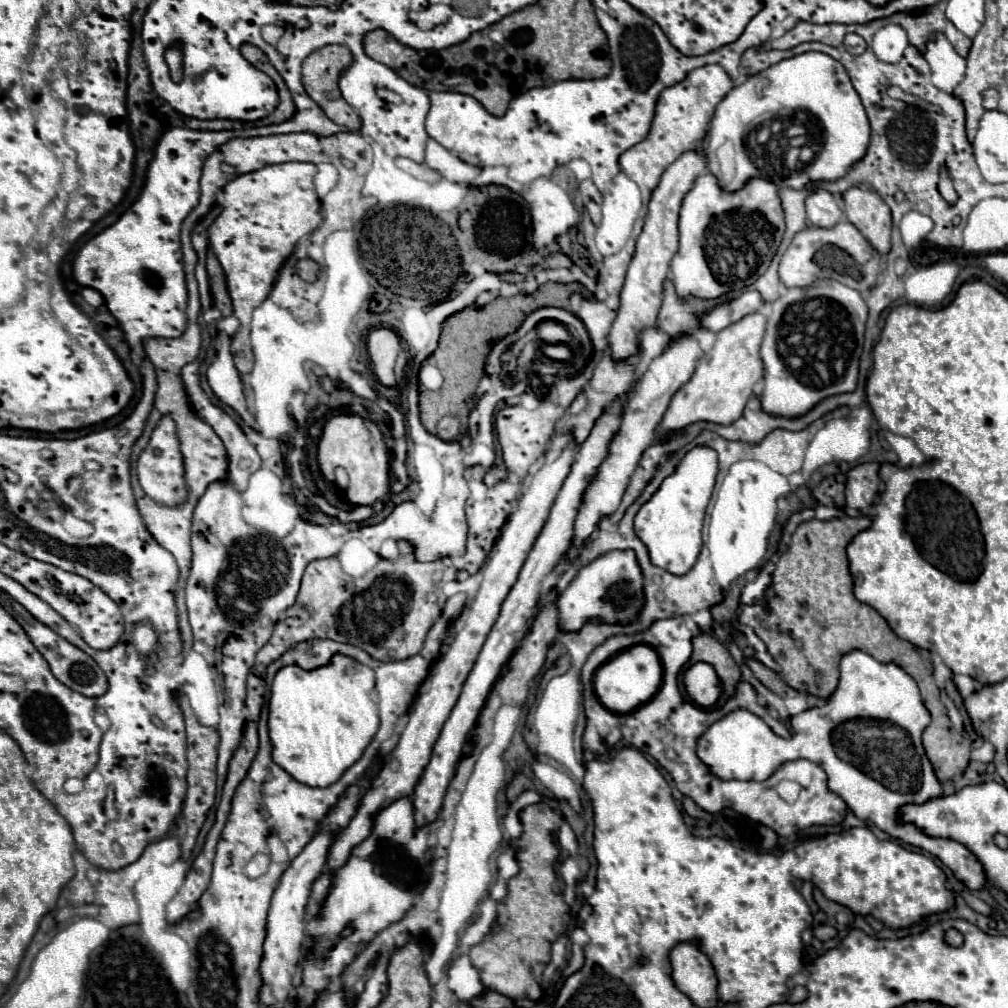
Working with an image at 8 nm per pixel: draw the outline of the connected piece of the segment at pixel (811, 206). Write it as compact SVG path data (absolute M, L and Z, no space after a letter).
M814 191L808 199L806 199L806 213L808 213L808 221L814 227L824 227L830 229L836 223L840 223L842 219L842 203L838 197L830 195L828 191Z

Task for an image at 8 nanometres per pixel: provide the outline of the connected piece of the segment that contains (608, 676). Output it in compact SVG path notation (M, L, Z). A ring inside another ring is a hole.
M634 645L606 661L594 677L594 689L600 703L614 713L630 713L654 697L662 683L662 665L656 651L648 645Z

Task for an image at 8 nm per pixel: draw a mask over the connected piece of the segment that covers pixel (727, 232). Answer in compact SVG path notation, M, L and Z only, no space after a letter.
M712 173L696 179L680 209L680 249L672 259L678 297L716 299L750 287L770 265L784 235L778 189L770 181L748 181L738 193L718 189Z

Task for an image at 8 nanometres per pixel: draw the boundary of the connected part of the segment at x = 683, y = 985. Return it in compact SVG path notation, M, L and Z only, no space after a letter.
M680 943L672 949L670 961L676 987L686 993L698 1007L714 1007L718 981L708 957L700 953L694 943Z

